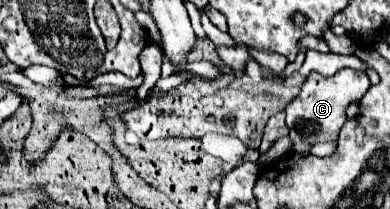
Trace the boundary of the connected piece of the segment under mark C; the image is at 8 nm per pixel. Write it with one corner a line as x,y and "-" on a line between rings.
341,68
337,74
325,78
319,72
311,72
303,84
303,90
297,98
293,98
285,112
287,112
287,126
293,128
293,152
299,152
299,156
309,156
309,150
313,144
327,142
329,138
335,140
339,136
341,126
347,120
347,108
351,102
359,100
369,90
369,76
365,72
353,70
353,68

